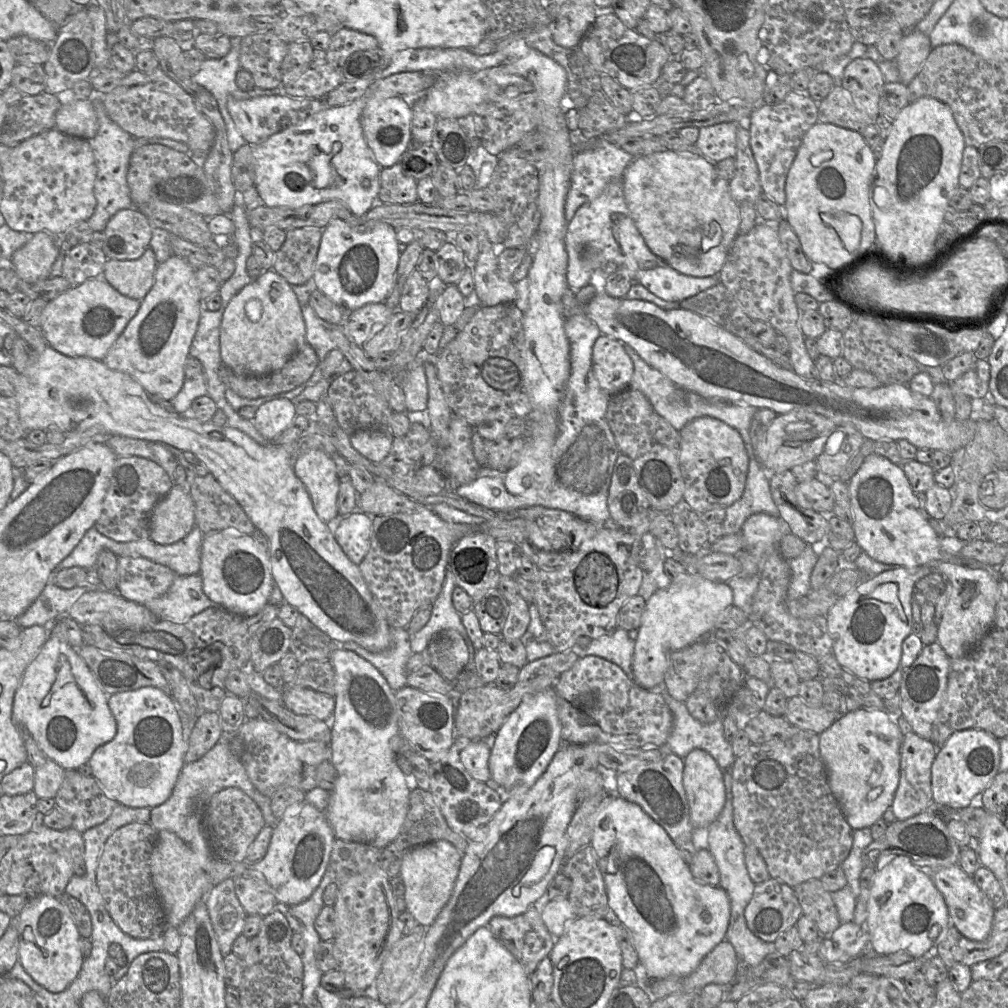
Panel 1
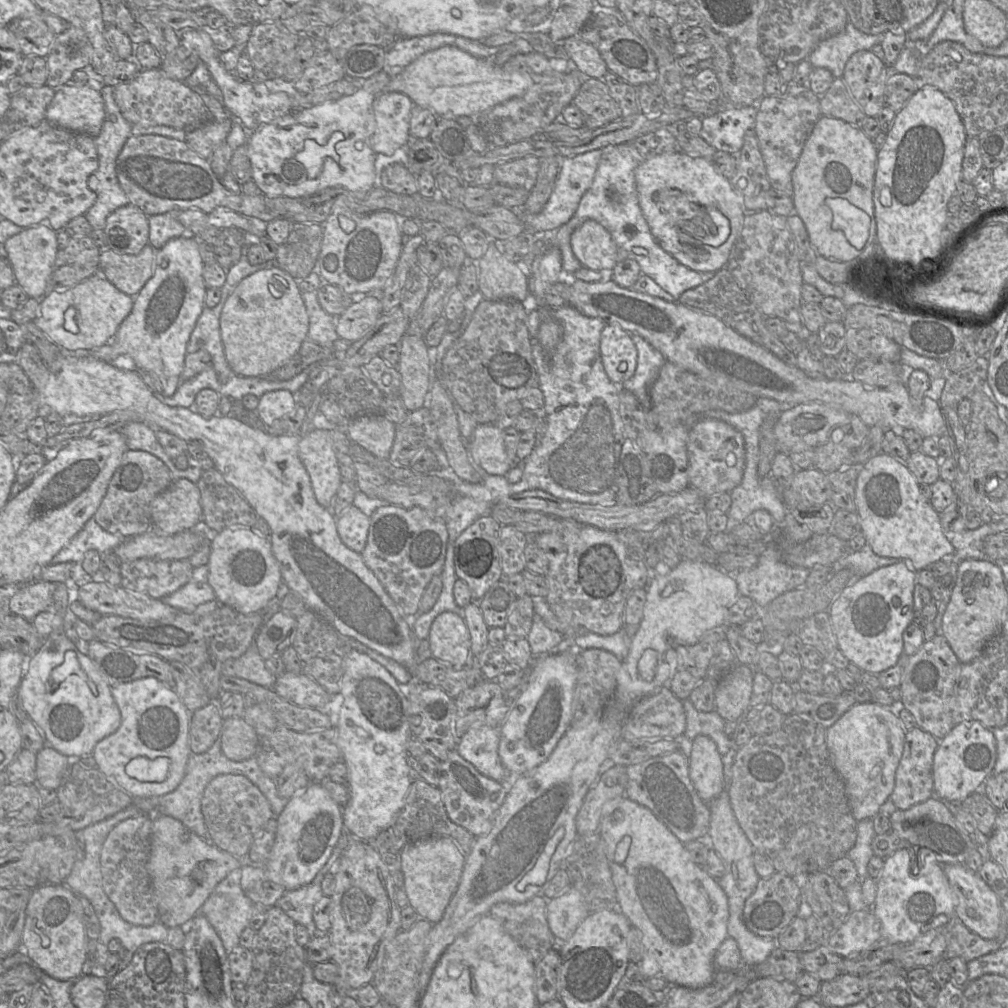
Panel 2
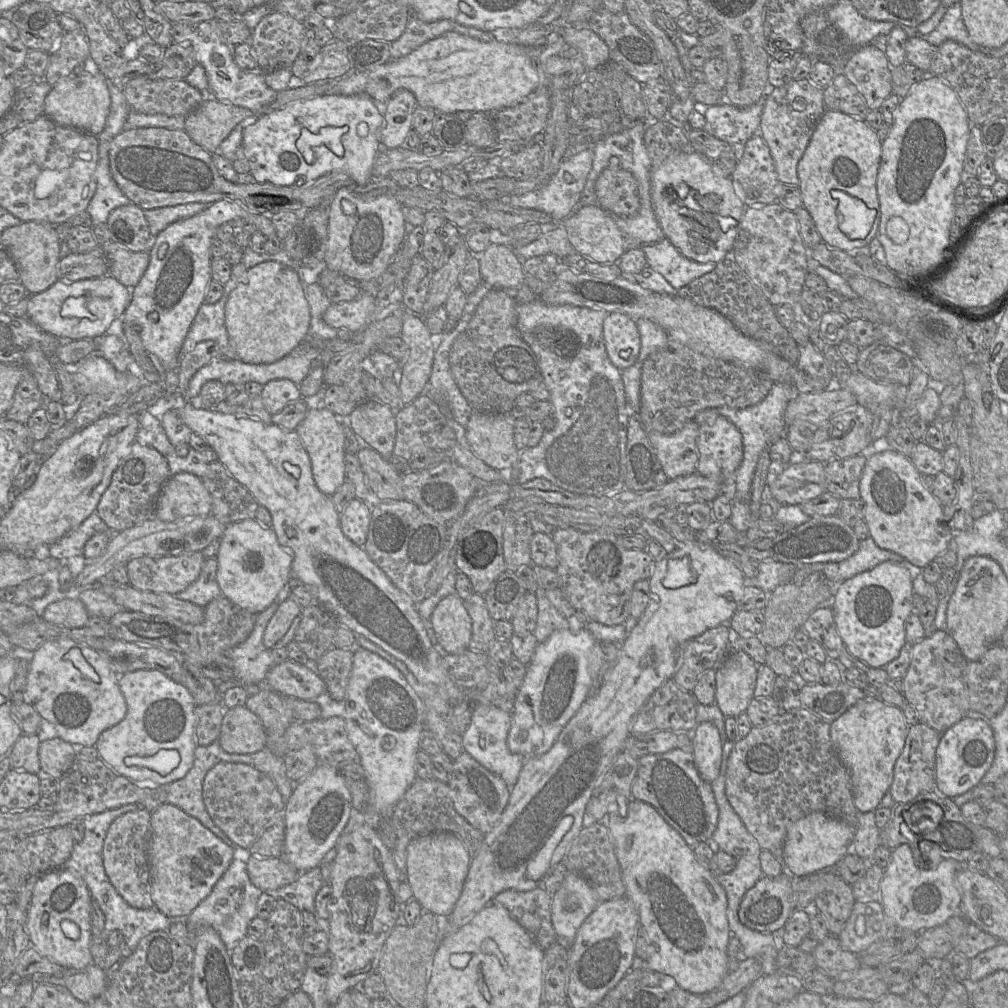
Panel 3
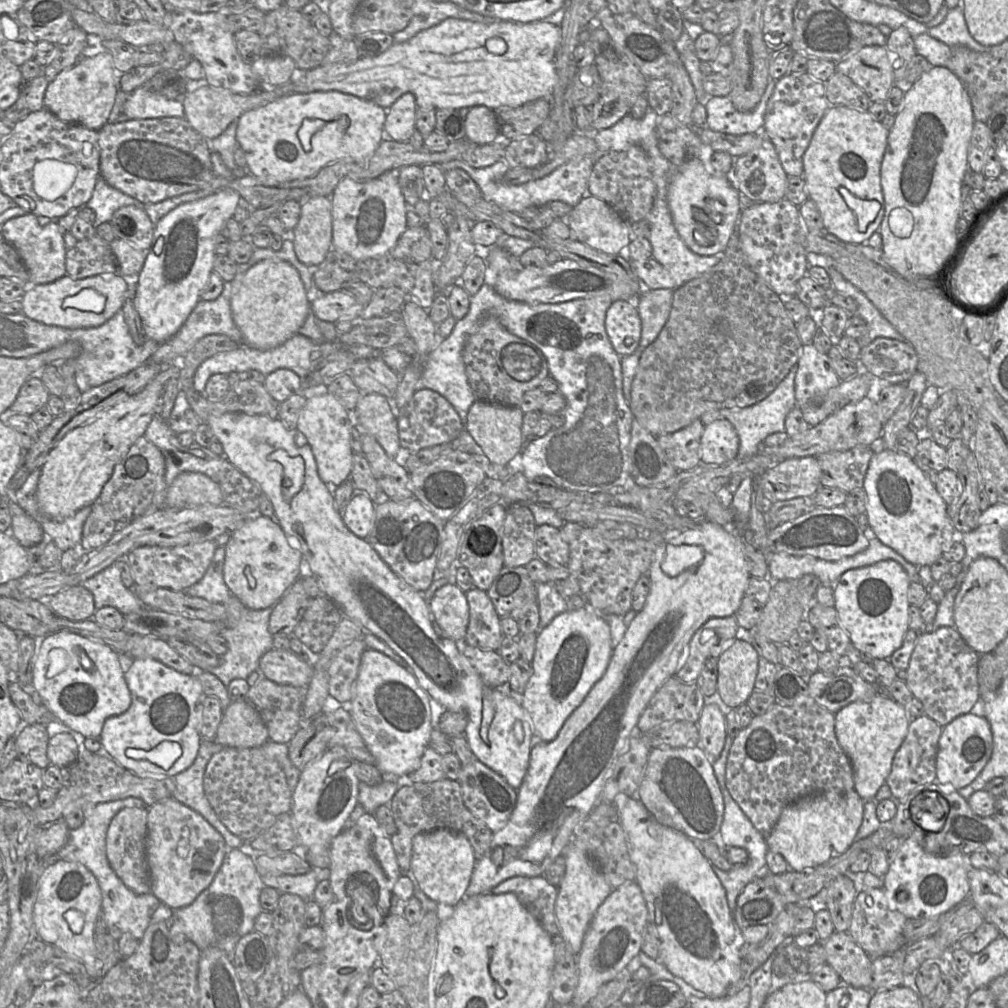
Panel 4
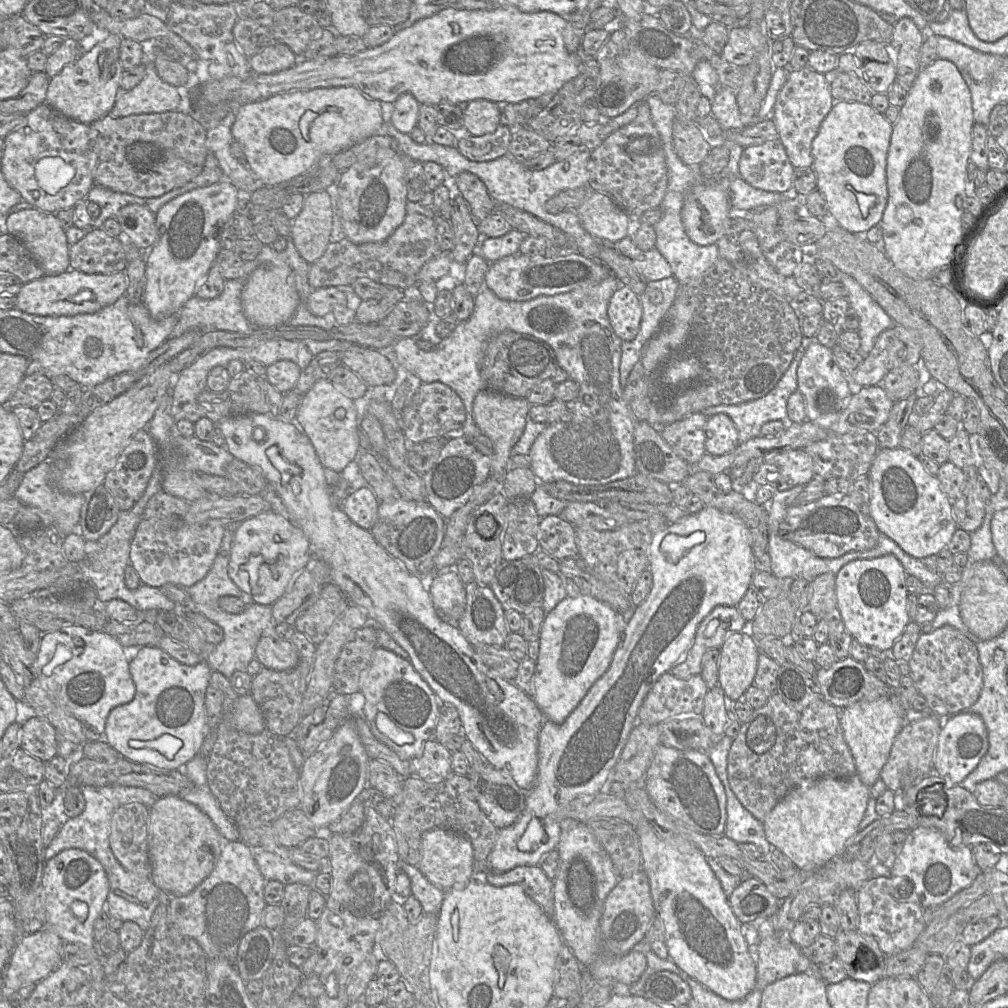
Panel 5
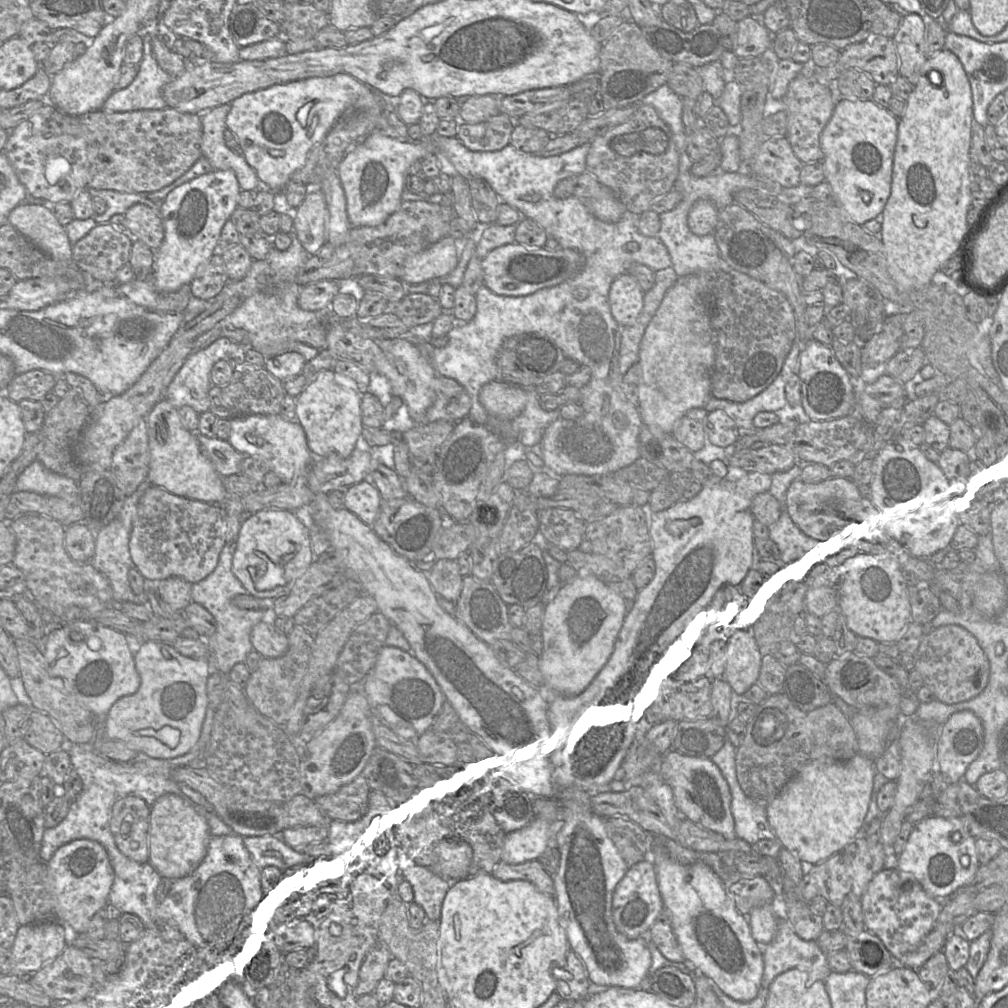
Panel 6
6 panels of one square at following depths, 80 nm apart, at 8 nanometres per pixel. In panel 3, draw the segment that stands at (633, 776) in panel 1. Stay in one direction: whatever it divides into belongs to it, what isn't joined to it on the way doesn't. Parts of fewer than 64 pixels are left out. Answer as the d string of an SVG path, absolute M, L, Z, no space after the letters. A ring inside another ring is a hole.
M674 749L638 759L631 796L653 806L689 846L711 839L718 822L718 807L711 784L699 775L691 750Z

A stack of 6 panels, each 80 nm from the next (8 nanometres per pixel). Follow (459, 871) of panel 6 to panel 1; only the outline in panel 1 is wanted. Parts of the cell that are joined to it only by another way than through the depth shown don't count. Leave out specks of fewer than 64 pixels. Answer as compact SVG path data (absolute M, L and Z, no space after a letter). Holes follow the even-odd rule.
M437 840L404 852L400 875L405 885L407 910L417 922L429 927L450 899L458 876L462 854L448 841Z

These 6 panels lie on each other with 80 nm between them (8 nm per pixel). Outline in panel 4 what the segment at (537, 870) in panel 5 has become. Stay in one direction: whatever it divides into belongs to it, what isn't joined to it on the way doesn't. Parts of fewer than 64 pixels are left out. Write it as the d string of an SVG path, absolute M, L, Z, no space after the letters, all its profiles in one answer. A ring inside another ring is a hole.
M544 875L514 876L502 881L491 892L516 894L521 904L536 918L552 939L560 934L555 914L558 887L550 884Z

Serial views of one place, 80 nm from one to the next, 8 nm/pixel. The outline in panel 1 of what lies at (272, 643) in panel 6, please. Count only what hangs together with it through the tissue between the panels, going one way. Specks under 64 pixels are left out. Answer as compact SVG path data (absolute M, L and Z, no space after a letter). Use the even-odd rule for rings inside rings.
M284 686L282 690L283 704L298 715L308 715L326 721L334 712L332 696L304 687Z

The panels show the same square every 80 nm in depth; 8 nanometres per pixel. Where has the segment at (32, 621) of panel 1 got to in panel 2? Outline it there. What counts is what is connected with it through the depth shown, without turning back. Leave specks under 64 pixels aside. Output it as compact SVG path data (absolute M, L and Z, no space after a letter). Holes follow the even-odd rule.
M44 580L18 586L10 597L10 613L32 621L40 612L50 608L54 602L55 588L55 583Z

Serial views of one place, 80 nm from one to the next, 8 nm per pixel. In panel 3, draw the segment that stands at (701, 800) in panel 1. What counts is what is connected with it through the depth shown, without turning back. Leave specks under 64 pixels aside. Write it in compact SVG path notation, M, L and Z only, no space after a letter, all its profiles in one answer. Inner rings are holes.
M710 722L698 724L692 731L691 751L700 777L711 784L720 773L723 740Z

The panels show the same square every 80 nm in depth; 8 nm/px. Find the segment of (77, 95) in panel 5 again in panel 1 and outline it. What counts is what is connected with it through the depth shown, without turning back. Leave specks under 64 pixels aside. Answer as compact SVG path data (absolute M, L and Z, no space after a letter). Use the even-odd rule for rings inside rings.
M91 99L61 105L55 116L55 128L67 135L91 139L98 131L97 116Z

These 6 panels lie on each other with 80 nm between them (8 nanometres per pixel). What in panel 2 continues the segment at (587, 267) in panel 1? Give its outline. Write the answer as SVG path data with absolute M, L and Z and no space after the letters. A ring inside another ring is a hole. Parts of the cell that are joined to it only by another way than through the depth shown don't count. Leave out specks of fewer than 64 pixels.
M633 143L609 145L602 151L593 182L583 195L574 216L553 233L553 240L543 246L537 256L547 247L555 246L561 254L564 277L574 277L576 271L582 266L572 251L571 235L578 226L590 219L600 223L609 231L617 248L617 261L626 258L634 259L640 266L641 274L653 279L662 289L676 298L686 290L713 278L716 272L698 272L679 263L664 251L653 237L638 201L635 170L643 159Z

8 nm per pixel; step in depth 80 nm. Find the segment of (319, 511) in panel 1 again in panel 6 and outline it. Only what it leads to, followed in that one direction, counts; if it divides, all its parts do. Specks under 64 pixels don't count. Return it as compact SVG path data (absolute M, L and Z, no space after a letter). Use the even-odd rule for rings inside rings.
M322 370L295 398L295 419L305 432L307 444L315 457L337 453L348 457L356 448L364 427L361 420L361 395L357 389L339 385L334 370Z

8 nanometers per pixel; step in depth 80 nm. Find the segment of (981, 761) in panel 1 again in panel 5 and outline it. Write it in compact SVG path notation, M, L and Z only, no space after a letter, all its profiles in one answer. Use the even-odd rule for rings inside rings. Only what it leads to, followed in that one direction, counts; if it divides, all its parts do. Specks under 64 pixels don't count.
M963 711L948 719L940 719L941 730L934 755L934 769L937 775L956 785L966 778L987 753L988 733L982 718L973 712Z

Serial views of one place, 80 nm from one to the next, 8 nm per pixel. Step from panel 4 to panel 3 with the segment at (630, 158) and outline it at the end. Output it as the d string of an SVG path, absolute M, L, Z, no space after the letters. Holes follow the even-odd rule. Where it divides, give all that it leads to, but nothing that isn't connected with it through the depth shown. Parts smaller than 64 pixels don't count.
M617 156L609 159L607 167L597 178L595 192L598 204L612 215L633 217L640 210L638 182L633 174L622 166Z

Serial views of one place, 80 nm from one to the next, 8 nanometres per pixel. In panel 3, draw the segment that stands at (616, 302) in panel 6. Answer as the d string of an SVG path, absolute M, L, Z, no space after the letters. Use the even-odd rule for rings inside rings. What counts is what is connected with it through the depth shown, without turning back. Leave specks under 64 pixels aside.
M608 313L603 323L603 340L608 358L617 369L622 371L636 362L640 349L636 320L623 313Z

